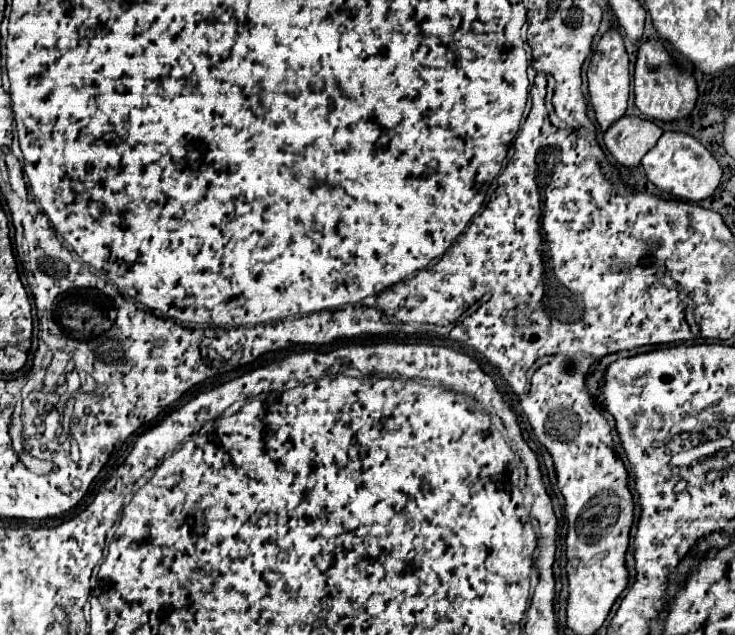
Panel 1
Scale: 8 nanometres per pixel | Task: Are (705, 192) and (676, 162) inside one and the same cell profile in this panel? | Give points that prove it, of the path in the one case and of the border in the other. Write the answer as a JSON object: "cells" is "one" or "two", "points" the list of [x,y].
{"cells":"one","points":[[691,164]]}

